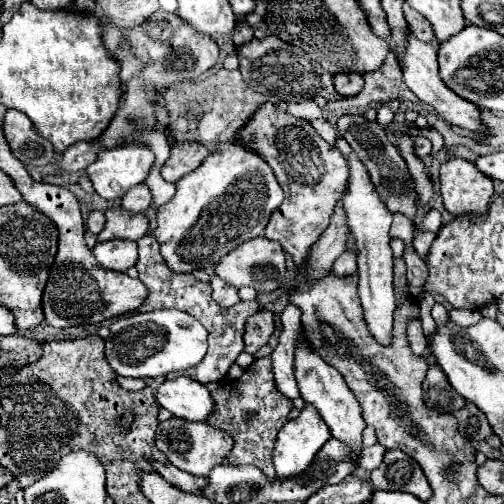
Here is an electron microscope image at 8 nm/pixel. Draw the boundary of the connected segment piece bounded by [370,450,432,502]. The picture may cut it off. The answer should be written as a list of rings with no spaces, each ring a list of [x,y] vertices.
[[[388,450],[384,454],[382,464],[372,470],[372,486],[378,490],[394,490],[394,492],[410,492],[418,496],[422,502],[432,496],[432,488],[416,460],[400,450]]]

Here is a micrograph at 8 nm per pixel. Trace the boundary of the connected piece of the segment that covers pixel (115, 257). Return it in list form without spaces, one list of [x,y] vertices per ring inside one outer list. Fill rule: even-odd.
[[[130,240],[98,242],[92,248],[92,252],[102,268],[116,270],[116,272],[126,272],[128,268],[136,266],[136,260],[138,260],[136,242],[130,242]]]

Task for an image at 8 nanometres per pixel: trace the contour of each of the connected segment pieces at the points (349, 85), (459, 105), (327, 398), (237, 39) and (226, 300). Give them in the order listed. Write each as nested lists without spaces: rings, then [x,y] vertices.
[[[348,72],[348,74],[336,74],[334,76],[334,88],[342,94],[342,96],[356,96],[364,86],[364,78],[362,74],[356,72]]]
[[[406,30],[406,46],[404,46],[404,56],[400,58],[400,68],[404,72],[404,84],[422,100],[426,102],[428,106],[432,106],[446,122],[450,124],[456,124],[456,126],[462,126],[466,130],[484,130],[486,128],[480,124],[480,118],[478,118],[478,106],[474,106],[472,102],[452,94],[452,90],[448,90],[444,86],[444,82],[440,80],[438,76],[438,60],[436,60],[436,50],[432,44],[428,42],[422,42],[418,40],[416,36],[412,36],[410,30]]]
[[[300,332],[300,336],[302,336],[300,344],[296,344],[296,352],[294,352],[294,376],[296,376],[296,382],[298,382],[300,396],[306,404],[312,404],[320,412],[320,416],[328,424],[332,436],[346,442],[354,450],[352,458],[356,462],[360,458],[362,430],[366,426],[362,412],[360,412],[360,404],[356,402],[352,392],[348,390],[348,386],[344,384],[344,378],[340,376],[340,372],[336,372],[330,364],[326,364],[318,356],[318,352],[314,352],[310,348],[310,344],[304,340],[304,332]]]
[[[238,18],[238,26],[236,26],[234,36],[232,36],[234,44],[238,46],[238,44],[244,44],[244,42],[248,42],[248,40],[252,40],[252,38],[254,38],[254,28],[248,26],[242,18]]]
[[[212,276],[210,284],[212,284],[212,298],[214,298],[214,302],[218,306],[230,308],[230,306],[234,306],[240,300],[238,298],[238,290],[232,288],[232,286],[226,286],[224,280],[220,280],[218,276]]]

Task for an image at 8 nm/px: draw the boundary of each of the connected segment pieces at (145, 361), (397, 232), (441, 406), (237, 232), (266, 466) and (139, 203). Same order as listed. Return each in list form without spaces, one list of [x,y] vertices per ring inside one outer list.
[[[152,310],[120,318],[110,324],[110,336],[106,338],[106,360],[110,368],[120,376],[142,378],[142,380],[196,366],[206,356],[206,350],[208,350],[208,332],[198,324],[198,320],[180,310]]]
[[[396,214],[394,222],[392,222],[392,228],[390,228],[390,236],[392,238],[402,238],[404,242],[412,240],[412,236],[414,236],[414,222],[408,216],[404,216],[404,214]]]
[[[436,366],[428,368],[422,388],[424,388],[424,404],[432,410],[456,412],[466,404],[464,398],[448,384],[448,380],[444,380],[444,372],[440,372],[440,368]]]
[[[230,142],[222,152],[210,154],[200,168],[196,168],[192,174],[176,182],[176,196],[168,204],[158,208],[156,214],[158,226],[154,230],[154,236],[160,242],[160,252],[168,262],[168,266],[176,272],[188,274],[196,268],[216,264],[216,260],[220,260],[246,240],[264,236],[264,228],[272,212],[282,204],[282,200],[284,200],[282,188],[268,162],[258,152],[246,148],[244,144]]]
[[[272,358],[254,360],[238,380],[224,382],[216,392],[212,392],[214,410],[208,416],[208,424],[226,430],[234,438],[234,448],[226,456],[232,466],[246,466],[252,464],[264,472],[270,480],[274,478],[274,464],[272,464],[272,448],[276,442],[276,434],[288,420],[288,412],[294,408],[292,400],[284,398],[276,384],[272,384]]]
[[[140,184],[140,186],[134,186],[120,202],[120,206],[124,210],[130,210],[130,212],[146,212],[148,206],[152,202],[152,194],[148,190],[146,184]]]

